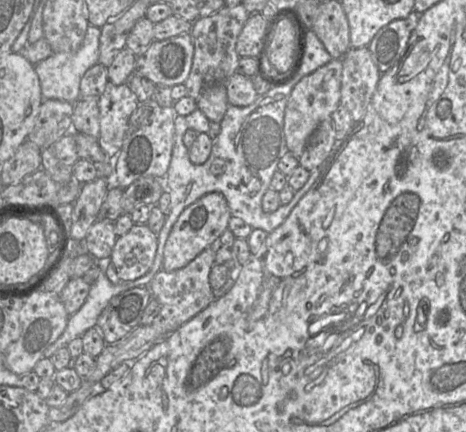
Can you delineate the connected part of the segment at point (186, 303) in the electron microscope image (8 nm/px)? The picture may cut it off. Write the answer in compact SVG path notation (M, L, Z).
M210 246L179 270L167 272L161 269L145 286L149 289L151 298L159 303L159 313L151 325L163 334L163 338L197 316L214 302L213 289L209 283L210 270L214 264L215 246Z

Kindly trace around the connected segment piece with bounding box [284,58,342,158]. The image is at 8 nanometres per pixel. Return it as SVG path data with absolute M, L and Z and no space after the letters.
M333 59L303 77L293 88L284 112L284 135L288 151L299 158L308 139L321 122L331 117L341 100L342 59Z

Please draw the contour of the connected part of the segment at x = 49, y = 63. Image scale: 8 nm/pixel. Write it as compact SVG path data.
M89 25L83 43L75 53L53 53L48 41L42 37L33 44L27 44L19 52L35 65L43 99L59 99L75 103L80 97L80 82L92 66L99 63L101 28Z

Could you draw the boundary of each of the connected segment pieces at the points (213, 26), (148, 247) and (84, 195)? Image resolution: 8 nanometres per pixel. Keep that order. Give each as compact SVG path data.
M243 4L224 6L207 17L198 17L192 24L190 35L194 45L193 63L190 74L184 82L188 96L197 100L201 92L212 85L225 85L236 73L239 55L236 43L250 14Z
M134 224L130 230L118 236L109 257L121 281L133 281L144 276L151 268L156 255L158 237L146 224Z
M96 178L82 184L80 193L73 203L72 225L70 237L76 241L83 241L97 215L103 200L109 190L106 179Z

